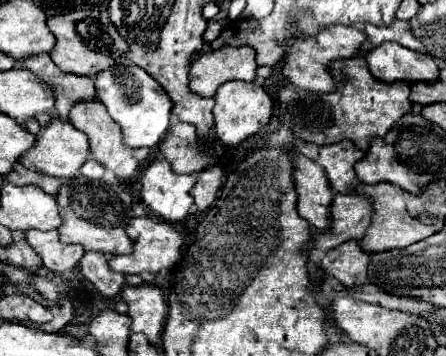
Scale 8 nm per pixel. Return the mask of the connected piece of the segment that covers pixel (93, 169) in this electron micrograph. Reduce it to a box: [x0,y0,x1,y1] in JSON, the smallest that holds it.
[80,160,104,180]

